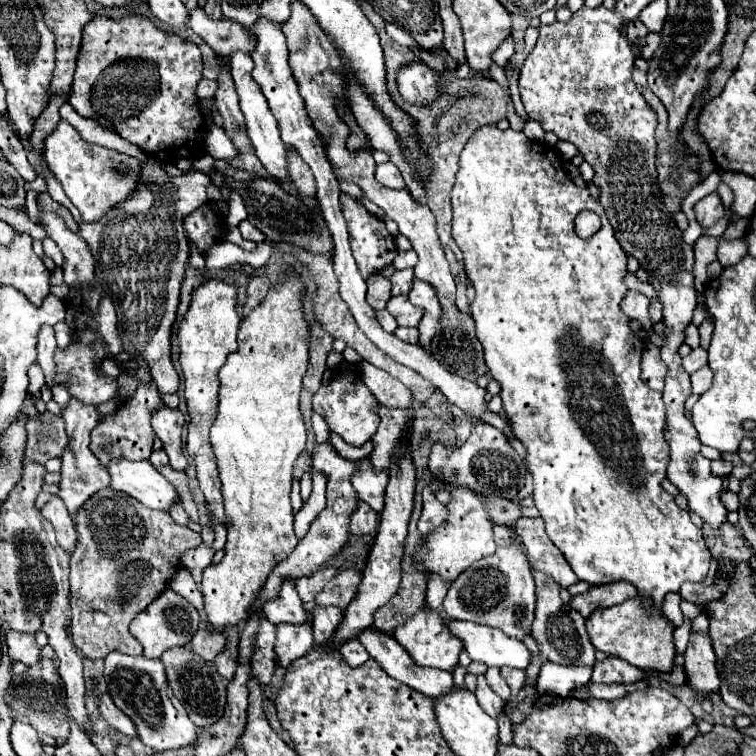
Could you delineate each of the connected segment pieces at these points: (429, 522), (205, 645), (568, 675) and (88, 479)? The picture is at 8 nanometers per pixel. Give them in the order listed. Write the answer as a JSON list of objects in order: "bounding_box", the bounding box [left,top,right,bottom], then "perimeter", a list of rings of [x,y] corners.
[{"bounding_box":[419,485,449,539],"perimeter":[[[427,485],[423,489],[423,513],[419,519],[419,533],[423,535],[423,539],[427,539],[433,529],[437,529],[441,523],[445,523],[447,513],[449,513],[447,507],[443,503],[439,503],[433,489]]]},{"bounding_box":[191,629,227,661],"perimeter":[[[203,629],[197,631],[197,635],[193,635],[191,639],[191,647],[197,655],[201,655],[207,661],[213,661],[217,653],[221,653],[227,647],[227,639],[223,633],[207,633]]]},{"bounding_box":[537,663,589,697],"perimeter":[[[543,663],[537,677],[537,693],[567,697],[573,687],[587,685],[589,679],[589,667],[563,667],[557,663]]]},{"bounding_box":[57,399,109,515],"perimeter":[[[69,399],[67,407],[61,409],[61,417],[67,425],[67,435],[69,435],[69,445],[65,447],[65,453],[61,457],[61,481],[59,481],[59,493],[57,497],[63,499],[63,503],[67,505],[67,509],[71,511],[71,515],[99,489],[109,487],[109,473],[107,469],[95,459],[95,455],[89,451],[89,433],[91,429],[97,425],[99,415],[95,411],[95,407],[89,407],[85,403],[81,403],[79,399]]]}]

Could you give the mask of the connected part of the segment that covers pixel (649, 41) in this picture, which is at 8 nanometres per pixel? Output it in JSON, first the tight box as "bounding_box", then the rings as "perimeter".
{"bounding_box":[641,32,662,61],"perimeter":[[[649,32],[646,36],[646,45],[642,48],[641,55],[642,57],[648,61],[651,59],[657,47],[662,43],[662,35],[661,33]]]}

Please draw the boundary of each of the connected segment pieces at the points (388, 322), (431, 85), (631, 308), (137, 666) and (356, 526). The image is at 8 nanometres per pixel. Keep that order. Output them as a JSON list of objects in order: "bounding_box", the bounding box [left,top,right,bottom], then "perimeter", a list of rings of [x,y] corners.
[{"bounding_box":[377,309,397,333],"perimeter":[[[383,309],[383,311],[377,311],[377,321],[381,323],[381,327],[387,331],[387,333],[393,333],[395,329],[397,329],[397,323],[395,323],[395,319]]]},{"bounding_box":[397,61,439,105],"perimeter":[[[421,61],[403,65],[397,71],[399,95],[411,105],[429,105],[437,99],[437,77],[439,73]]]},{"bounding_box":[621,291,651,329],"perimeter":[[[627,291],[625,293],[625,299],[621,301],[621,309],[625,311],[625,315],[629,315],[631,319],[637,319],[645,329],[651,327],[651,321],[649,321],[649,299],[639,293],[639,291]]]},{"bounding_box":[105,651,197,751],"perimeter":[[[111,651],[105,657],[105,681],[113,703],[133,719],[139,729],[139,739],[155,751],[179,749],[185,745],[193,745],[197,739],[197,729],[189,719],[183,705],[179,705],[173,697],[169,697],[171,689],[167,683],[165,667],[159,659],[133,657],[119,651]]]},{"bounding_box":[351,503,377,533],"perimeter":[[[359,503],[359,509],[351,517],[351,533],[373,533],[377,529],[377,513],[367,505]]]}]

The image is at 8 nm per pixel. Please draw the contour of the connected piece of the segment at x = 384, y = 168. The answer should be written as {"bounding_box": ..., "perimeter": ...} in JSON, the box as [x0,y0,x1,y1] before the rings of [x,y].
{"bounding_box":[375,163,405,189],"perimeter":[[[383,163],[383,165],[377,165],[377,171],[375,171],[375,179],[381,183],[381,185],[385,185],[385,187],[389,187],[389,189],[403,189],[405,187],[405,183],[403,183],[403,177],[401,177],[401,173],[399,173],[399,169],[393,165],[393,163]]]}

